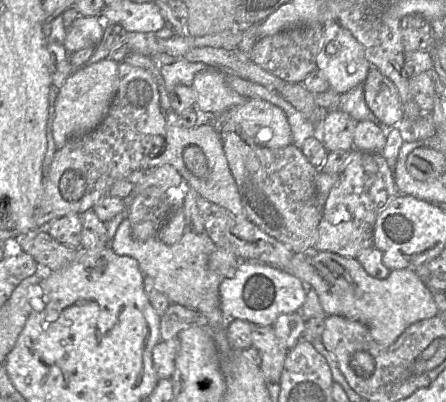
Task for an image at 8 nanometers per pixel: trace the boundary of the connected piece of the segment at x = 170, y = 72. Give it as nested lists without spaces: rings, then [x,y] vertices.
[[[184,58],[177,59],[172,64],[160,66],[163,81],[163,85],[160,86],[160,104],[166,115],[167,123],[175,122],[177,116],[171,108],[168,94],[179,84],[191,87],[195,75],[207,68],[209,67],[203,63],[190,62]]]

